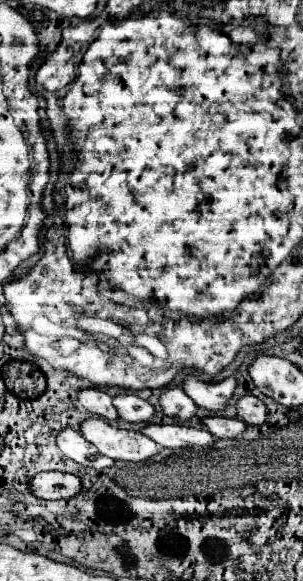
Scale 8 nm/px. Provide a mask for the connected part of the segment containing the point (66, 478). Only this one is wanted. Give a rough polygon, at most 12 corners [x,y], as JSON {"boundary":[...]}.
{"boundary":[[40,472],[28,488],[36,498],[58,500],[80,492],[80,478]]}

